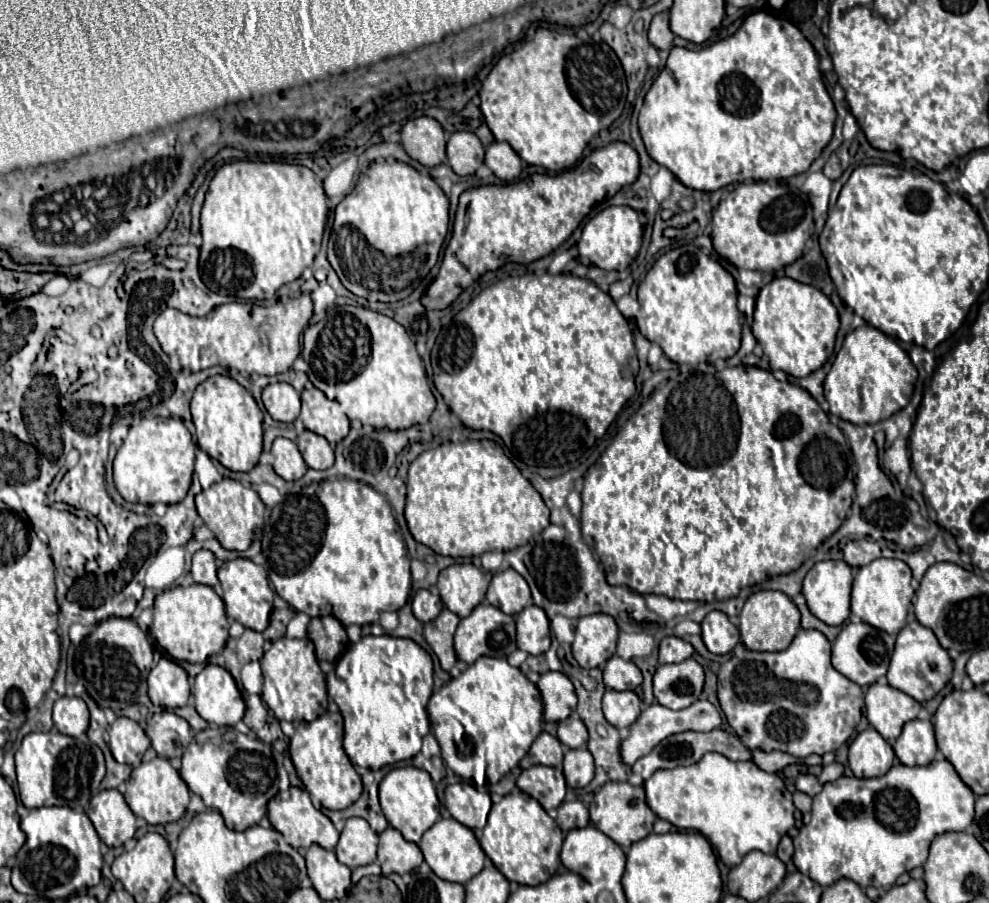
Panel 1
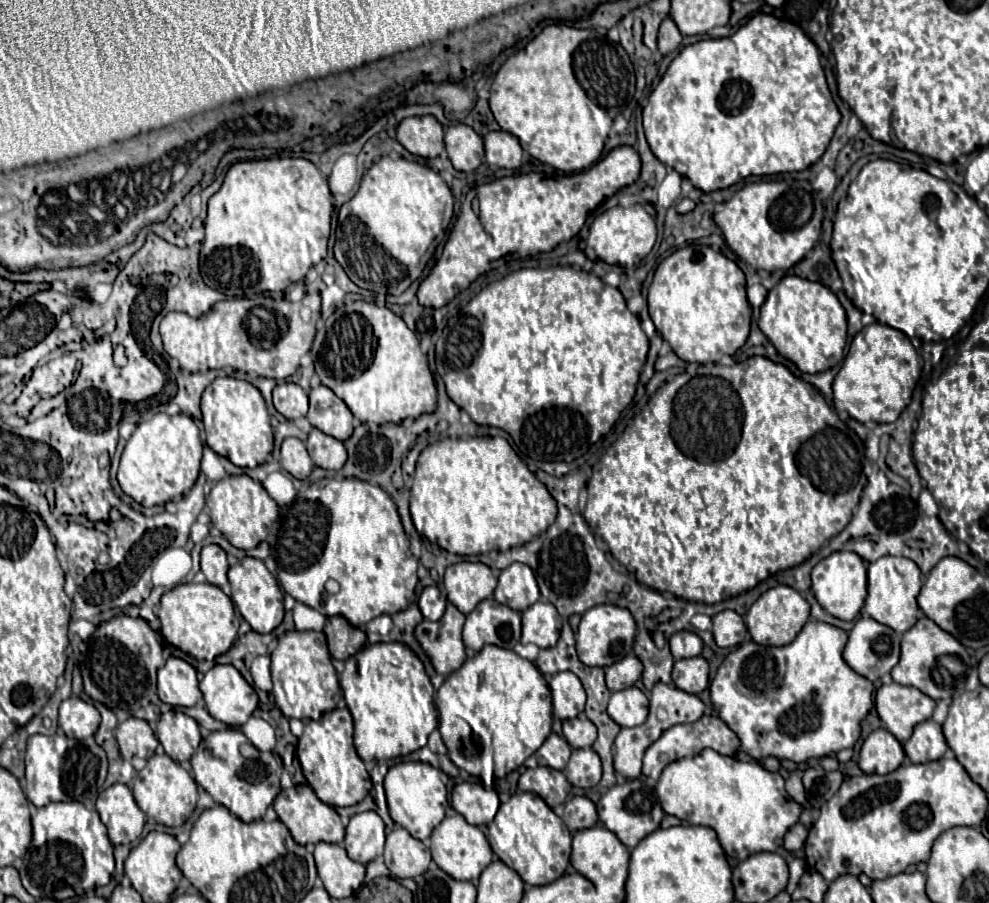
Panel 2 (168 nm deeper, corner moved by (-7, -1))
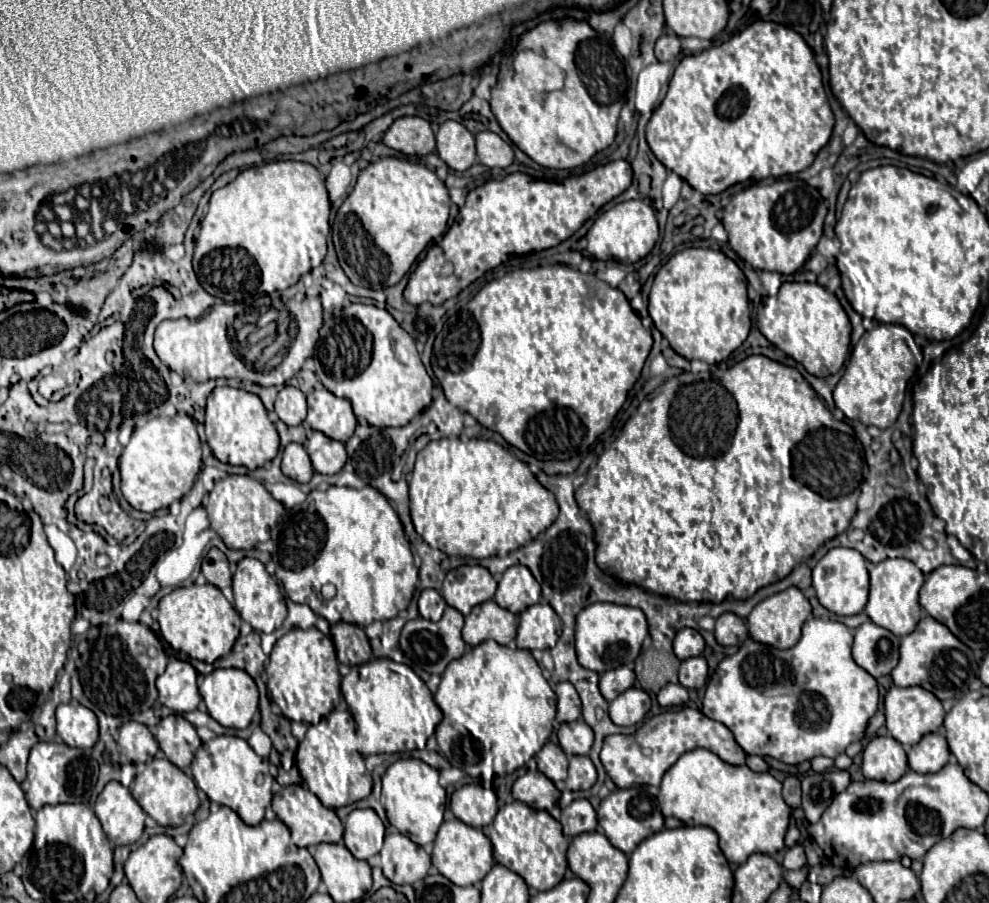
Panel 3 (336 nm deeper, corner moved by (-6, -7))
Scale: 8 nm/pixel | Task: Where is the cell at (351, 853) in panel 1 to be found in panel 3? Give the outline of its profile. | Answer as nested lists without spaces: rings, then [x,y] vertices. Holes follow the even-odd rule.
[[[352,810],[344,824],[344,844],[360,860],[378,854],[384,840],[384,824],[374,810]]]

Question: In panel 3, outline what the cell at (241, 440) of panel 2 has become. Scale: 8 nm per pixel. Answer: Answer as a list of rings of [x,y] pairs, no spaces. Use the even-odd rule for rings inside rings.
[[[214,388],[208,396],[206,406],[206,442],[212,448],[212,454],[220,462],[246,466],[248,470],[256,470],[270,462],[280,446],[280,436],[276,426],[268,420],[266,408],[256,394],[238,388]]]

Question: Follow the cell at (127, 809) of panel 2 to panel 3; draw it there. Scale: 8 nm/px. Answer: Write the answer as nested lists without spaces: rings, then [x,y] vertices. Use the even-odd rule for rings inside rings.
[[[108,782],[100,792],[94,812],[102,822],[104,834],[114,846],[134,844],[144,830],[146,812],[120,782]]]

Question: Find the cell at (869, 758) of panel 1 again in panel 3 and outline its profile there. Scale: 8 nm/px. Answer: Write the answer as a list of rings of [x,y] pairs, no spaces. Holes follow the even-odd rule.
[[[874,736],[864,748],[862,772],[870,780],[896,782],[908,770],[908,758],[900,742],[892,736]]]

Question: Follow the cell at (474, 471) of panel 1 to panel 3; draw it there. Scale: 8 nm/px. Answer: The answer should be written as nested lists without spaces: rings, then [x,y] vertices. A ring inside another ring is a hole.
[[[440,438],[420,450],[409,481],[409,501],[414,528],[428,546],[442,550],[448,556],[470,556],[478,560],[506,556],[544,532],[558,516],[554,494],[536,480],[530,468],[500,444],[480,438],[468,442]]]

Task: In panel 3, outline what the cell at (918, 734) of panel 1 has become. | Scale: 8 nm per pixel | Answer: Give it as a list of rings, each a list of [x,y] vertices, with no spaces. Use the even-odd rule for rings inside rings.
[[[938,732],[922,736],[918,744],[908,748],[908,764],[914,772],[938,772],[950,758],[946,738]]]

